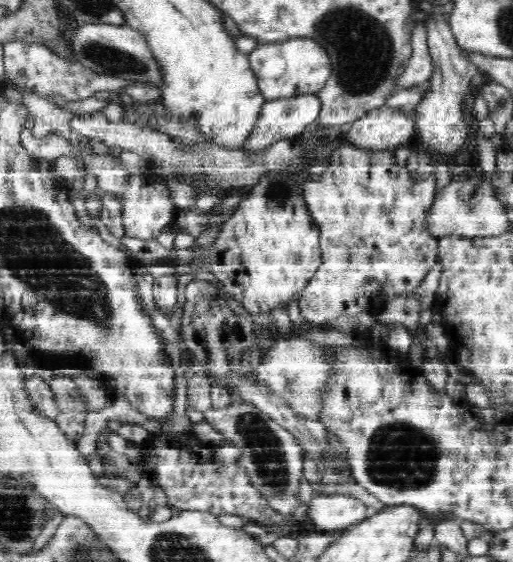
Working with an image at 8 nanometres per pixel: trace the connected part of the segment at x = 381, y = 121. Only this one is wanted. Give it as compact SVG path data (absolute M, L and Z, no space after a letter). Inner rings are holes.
M381 107L358 118L344 139L357 149L382 151L411 145L416 132L412 113Z

